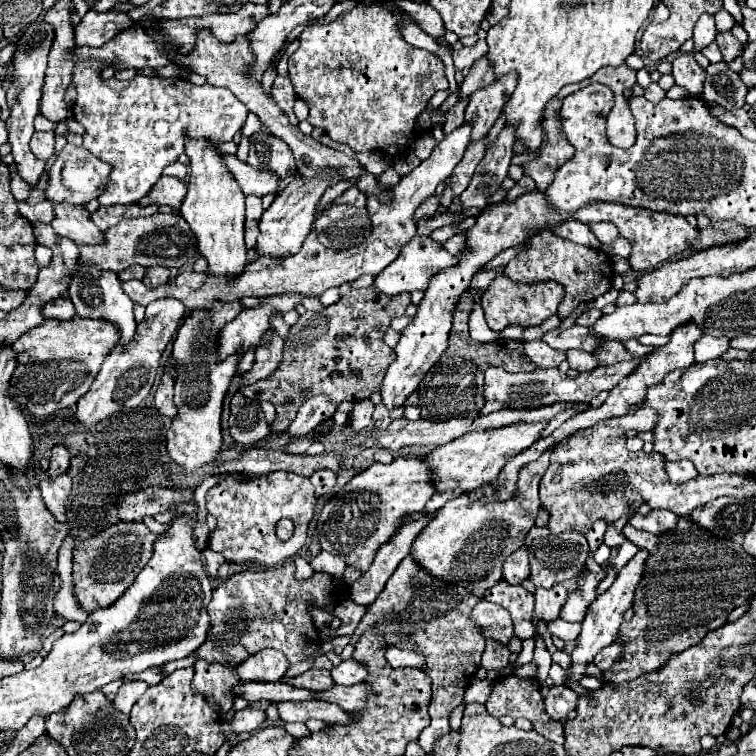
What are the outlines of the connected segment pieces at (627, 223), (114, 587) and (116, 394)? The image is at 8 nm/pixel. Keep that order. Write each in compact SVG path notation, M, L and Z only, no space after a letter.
M594 202L588 204L586 208L578 210L574 220L580 222L614 222L620 230L620 236L630 240L632 244L632 254L628 258L632 270L644 272L644 270L654 270L660 264L670 262L676 254L682 254L688 250L688 246L698 240L698 228L690 226L684 216L670 216L664 212L652 212L644 208L634 208L634 206L624 206L624 204L606 204L606 202Z
M118 520L112 526L108 526L106 532L102 530L96 536L76 544L72 576L74 576L78 602L88 612L114 604L126 592L126 588L134 582L136 574L150 560L154 540L156 540L156 534L150 534L150 530L142 522Z
M162 298L162 300L156 300L150 306L146 306L146 316L136 326L136 334L130 340L130 344L118 346L118 348L114 348L114 352L110 352L110 356L106 356L98 376L94 378L94 384L90 386L86 396L82 396L78 400L76 420L82 428L82 432L92 430L104 418L112 416L114 412L120 412L120 408L122 410L136 408L144 402L144 398L150 394L150 388L156 380L160 356L162 356L166 344L176 334L184 310L186 310L186 306L174 298Z

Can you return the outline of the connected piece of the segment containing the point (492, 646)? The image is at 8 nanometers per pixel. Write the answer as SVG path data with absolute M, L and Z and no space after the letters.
M488 638L486 640L486 650L482 656L482 668L486 670L502 670L510 664L510 650L508 646L500 644L498 640Z

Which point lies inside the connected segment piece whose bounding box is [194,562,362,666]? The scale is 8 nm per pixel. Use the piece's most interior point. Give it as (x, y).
(250, 611)

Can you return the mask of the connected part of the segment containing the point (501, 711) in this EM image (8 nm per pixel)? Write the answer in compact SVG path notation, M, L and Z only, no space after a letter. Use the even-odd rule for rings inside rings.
M510 674L499 678L494 681L492 694L486 702L486 710L500 718L500 716L512 716L512 718L528 718L534 726L536 726L536 732L546 736L548 740L556 742L556 744L564 744L564 726L562 722L554 722L552 718L548 718L546 710L544 710L544 698L540 693L540 686L536 678L519 678L515 674ZM532 698L536 698L536 702L530 702Z

